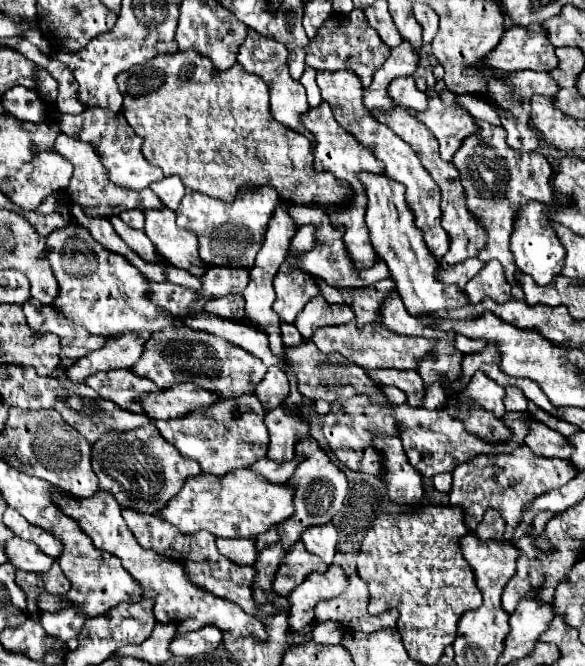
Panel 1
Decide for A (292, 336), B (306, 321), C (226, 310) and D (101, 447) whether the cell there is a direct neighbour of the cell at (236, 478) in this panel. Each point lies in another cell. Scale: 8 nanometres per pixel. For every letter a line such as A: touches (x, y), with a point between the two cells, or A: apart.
A: apart
B: apart
C: apart
D: touches (178, 491)

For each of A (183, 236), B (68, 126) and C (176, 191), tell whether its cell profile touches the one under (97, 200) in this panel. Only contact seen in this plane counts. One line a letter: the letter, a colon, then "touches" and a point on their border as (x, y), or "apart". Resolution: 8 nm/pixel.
A: touches (155, 209)
B: touches (102, 163)
C: touches (157, 197)

